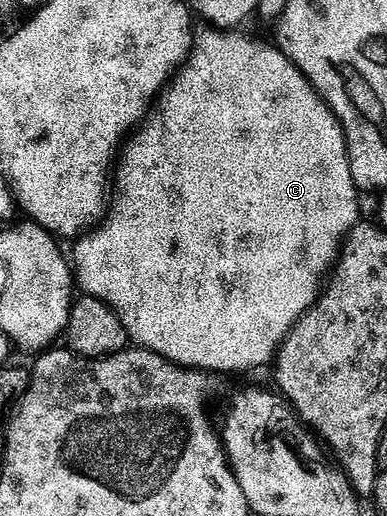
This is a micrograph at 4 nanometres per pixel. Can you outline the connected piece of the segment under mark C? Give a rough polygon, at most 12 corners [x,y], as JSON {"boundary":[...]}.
{"boundary":[[207,29],[76,238],[194,371],[270,364],[359,190],[276,44]]}

